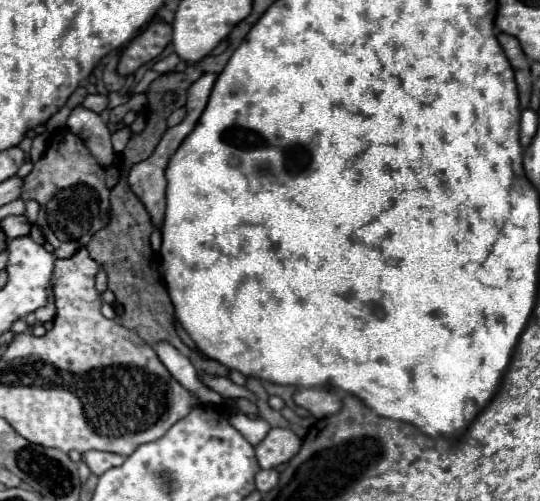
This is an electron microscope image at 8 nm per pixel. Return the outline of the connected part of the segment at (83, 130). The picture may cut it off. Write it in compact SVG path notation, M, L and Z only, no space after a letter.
M77 106L67 120L67 128L83 140L83 144L89 148L89 152L103 168L111 166L115 158L115 152L111 146L111 132L105 126L105 122L99 118L99 114L83 106Z

